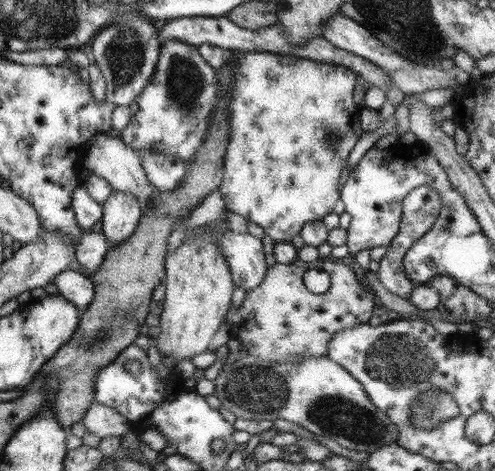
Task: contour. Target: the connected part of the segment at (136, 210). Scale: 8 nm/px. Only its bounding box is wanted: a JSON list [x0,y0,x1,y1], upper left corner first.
[98,191,142,248]

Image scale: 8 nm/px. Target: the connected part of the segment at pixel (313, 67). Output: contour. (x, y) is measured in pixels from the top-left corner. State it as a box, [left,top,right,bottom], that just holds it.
[218,52,361,242]

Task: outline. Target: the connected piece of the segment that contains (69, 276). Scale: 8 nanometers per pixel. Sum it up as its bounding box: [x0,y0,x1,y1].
[50,266,94,312]

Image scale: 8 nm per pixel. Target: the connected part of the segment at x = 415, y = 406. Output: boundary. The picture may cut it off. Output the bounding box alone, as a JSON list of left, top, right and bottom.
[410,392,458,429]

